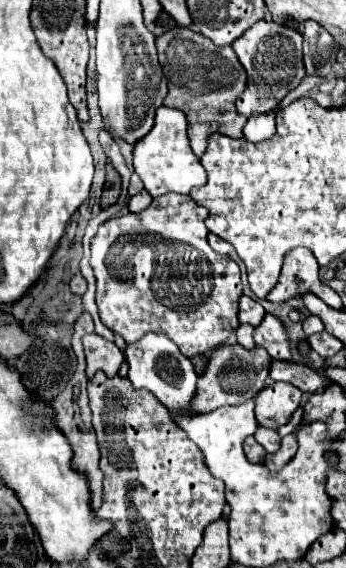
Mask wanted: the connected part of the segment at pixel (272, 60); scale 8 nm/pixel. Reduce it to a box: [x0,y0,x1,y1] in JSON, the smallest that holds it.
[232,21,304,117]

